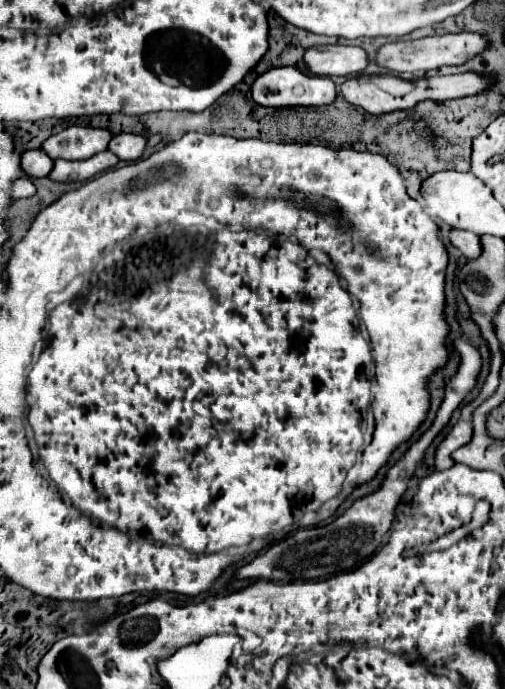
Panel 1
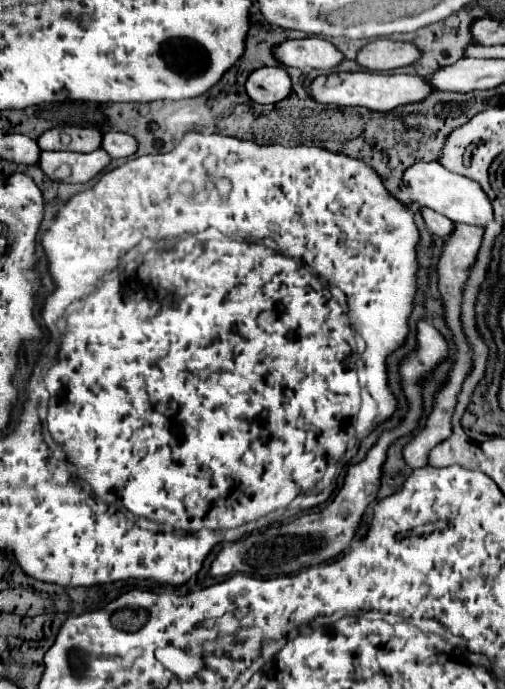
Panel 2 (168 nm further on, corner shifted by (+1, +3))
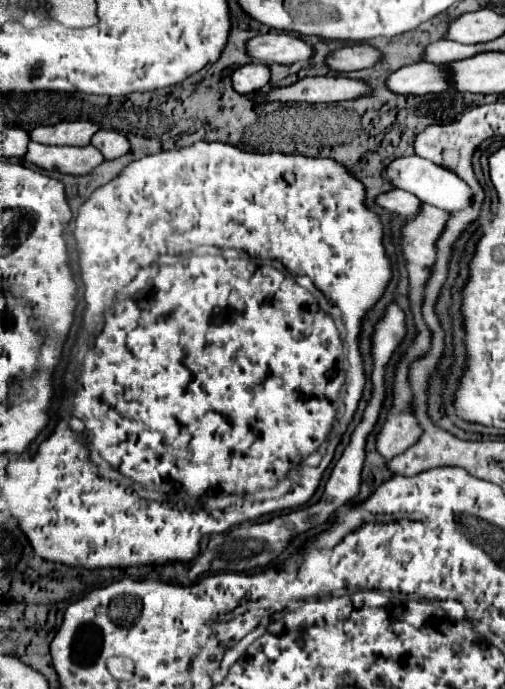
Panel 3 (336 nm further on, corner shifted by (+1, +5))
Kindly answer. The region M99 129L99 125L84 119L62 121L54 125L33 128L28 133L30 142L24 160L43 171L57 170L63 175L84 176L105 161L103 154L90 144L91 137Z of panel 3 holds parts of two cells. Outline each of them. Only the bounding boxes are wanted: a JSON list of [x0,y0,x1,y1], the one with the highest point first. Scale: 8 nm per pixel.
[[29,119,100,146],[24,140,105,176]]

